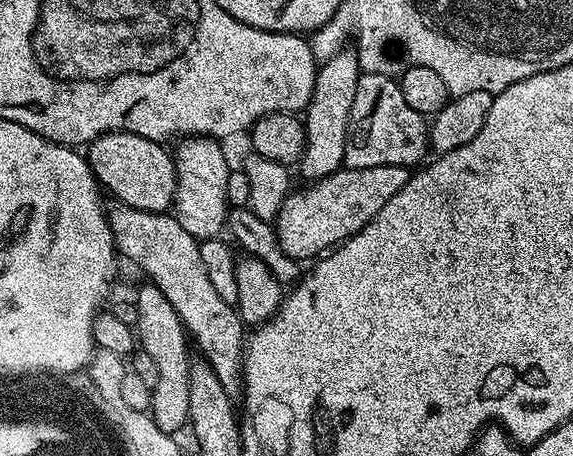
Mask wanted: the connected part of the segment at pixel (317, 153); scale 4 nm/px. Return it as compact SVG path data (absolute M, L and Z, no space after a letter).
M353 49L337 51L318 66L311 101L303 112L305 148L299 160L299 168L302 177L309 179L305 181L316 181L342 170L351 104L355 102L355 85L359 85L362 73L357 52Z

